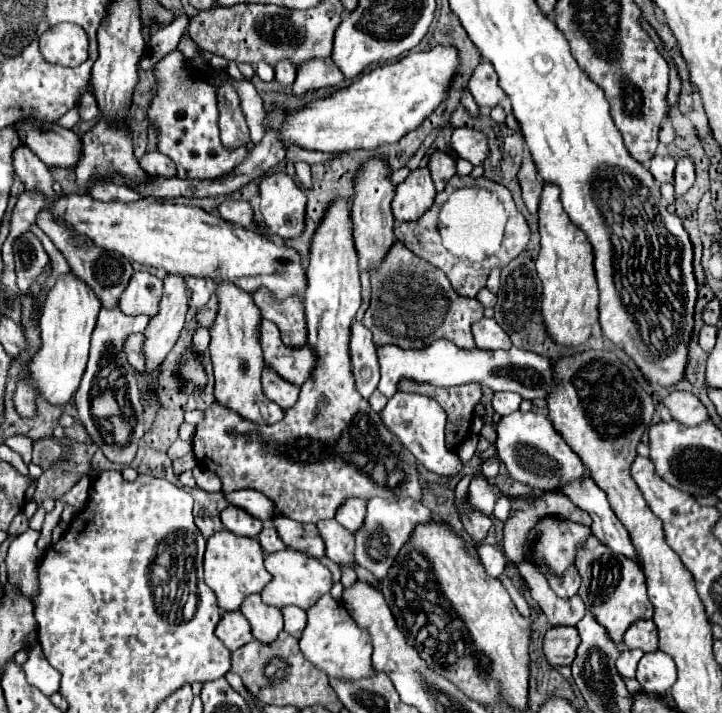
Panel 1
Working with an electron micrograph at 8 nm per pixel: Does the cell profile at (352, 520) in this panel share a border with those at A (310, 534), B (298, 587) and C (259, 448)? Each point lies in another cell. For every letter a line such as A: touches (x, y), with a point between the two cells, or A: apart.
A: apart
B: apart
C: touches (345, 501)

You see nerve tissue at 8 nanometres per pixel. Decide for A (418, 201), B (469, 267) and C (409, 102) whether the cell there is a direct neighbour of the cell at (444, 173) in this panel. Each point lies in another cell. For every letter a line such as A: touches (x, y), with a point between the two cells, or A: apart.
A: touches (431, 180)
B: touches (446, 183)
C: apart

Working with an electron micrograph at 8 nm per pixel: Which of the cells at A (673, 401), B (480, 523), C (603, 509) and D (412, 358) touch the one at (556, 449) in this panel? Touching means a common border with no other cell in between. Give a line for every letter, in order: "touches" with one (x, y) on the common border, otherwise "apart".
A: apart
B: apart
C: touches (572, 481)
D: touches (510, 391)

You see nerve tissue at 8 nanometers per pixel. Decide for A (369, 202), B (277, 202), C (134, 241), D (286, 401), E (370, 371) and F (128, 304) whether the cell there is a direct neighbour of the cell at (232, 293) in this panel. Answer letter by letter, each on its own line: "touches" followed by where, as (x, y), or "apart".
A: apart
B: apart
C: touches (234, 285)
D: touches (266, 395)
E: apart
F: apart

